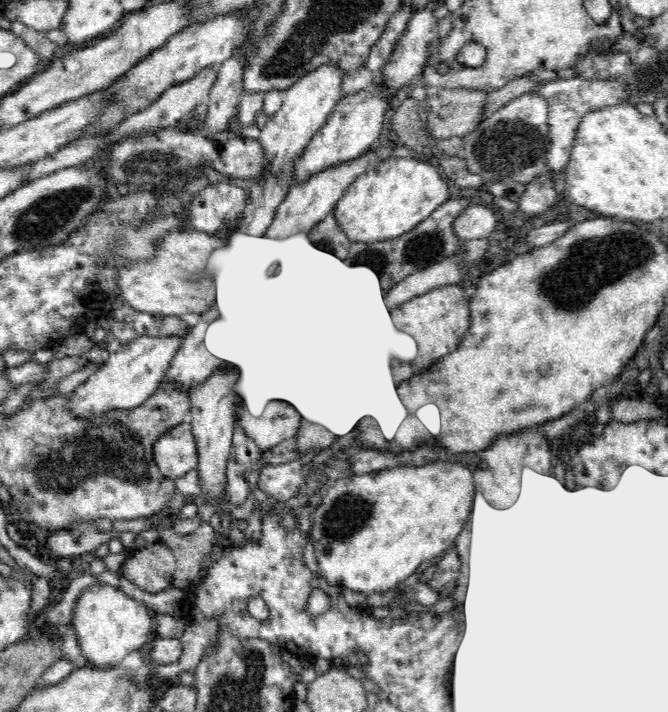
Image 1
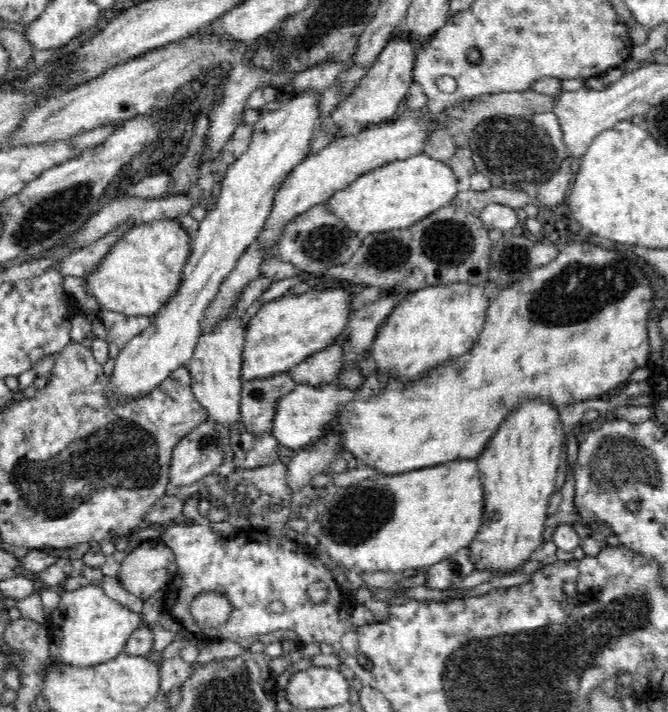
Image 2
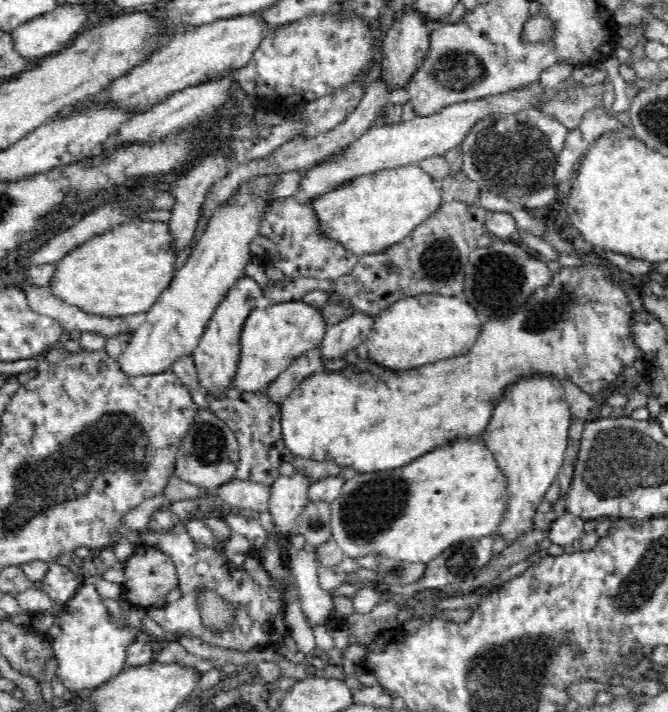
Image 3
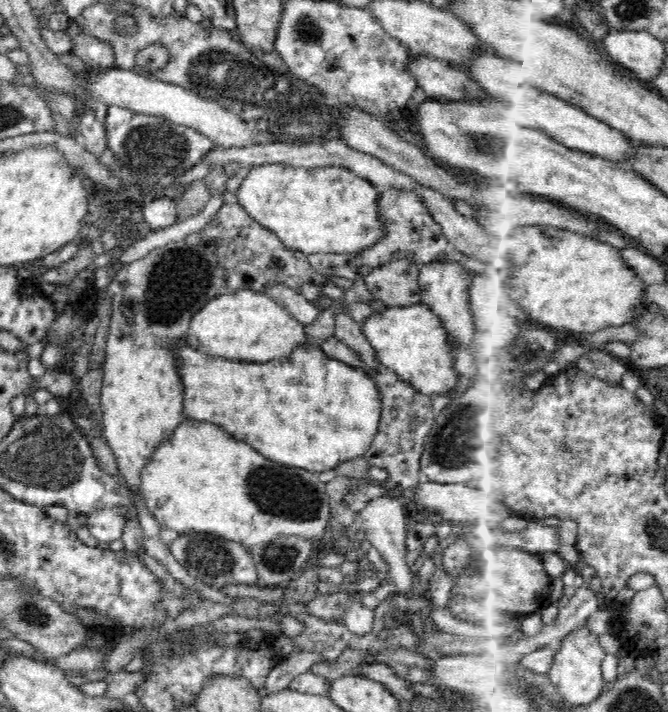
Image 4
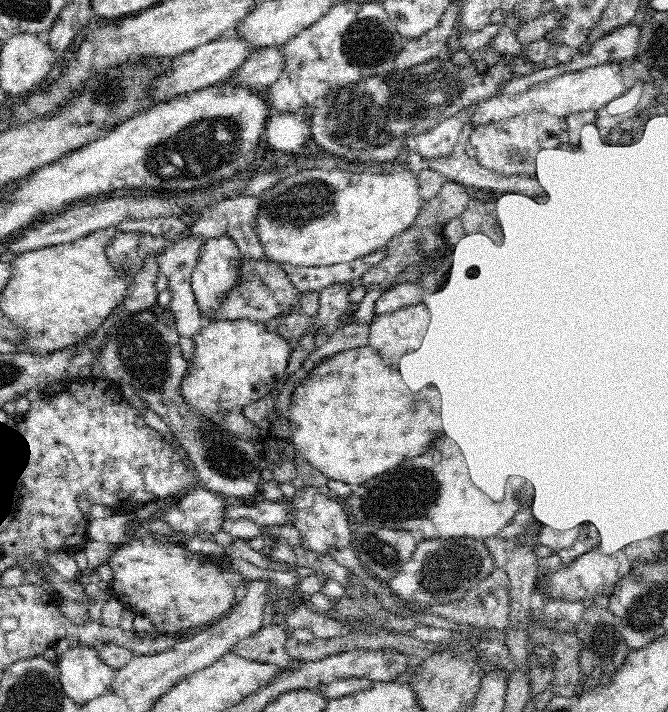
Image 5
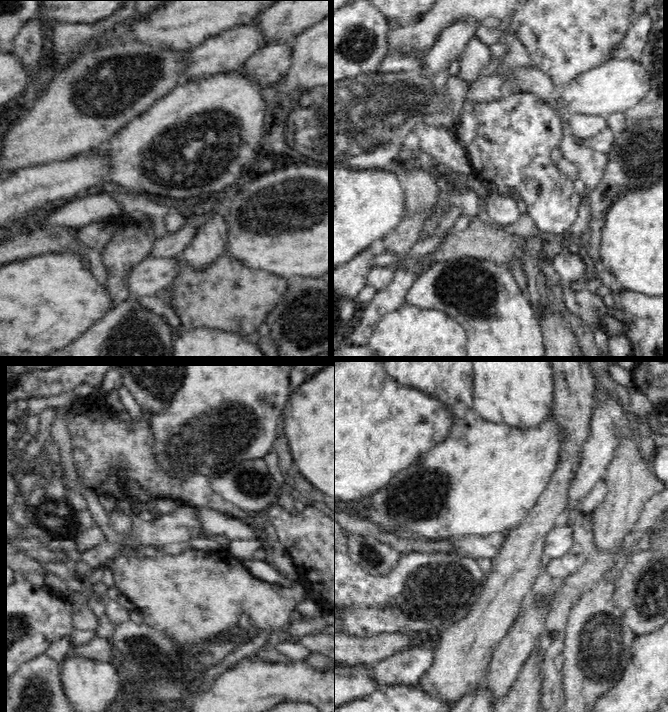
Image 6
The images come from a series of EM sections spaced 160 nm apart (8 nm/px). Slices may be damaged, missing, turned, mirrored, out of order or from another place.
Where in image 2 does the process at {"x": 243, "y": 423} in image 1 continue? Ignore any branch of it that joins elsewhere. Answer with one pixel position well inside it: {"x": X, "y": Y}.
{"x": 581, "y": 325}

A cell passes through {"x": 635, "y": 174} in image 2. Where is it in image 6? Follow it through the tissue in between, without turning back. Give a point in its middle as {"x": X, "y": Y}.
{"x": 655, "y": 238}

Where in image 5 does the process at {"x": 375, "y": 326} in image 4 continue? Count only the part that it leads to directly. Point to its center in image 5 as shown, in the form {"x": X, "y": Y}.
{"x": 237, "y": 361}

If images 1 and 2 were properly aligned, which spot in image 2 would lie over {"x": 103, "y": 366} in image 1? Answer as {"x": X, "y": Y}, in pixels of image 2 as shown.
{"x": 106, "y": 375}

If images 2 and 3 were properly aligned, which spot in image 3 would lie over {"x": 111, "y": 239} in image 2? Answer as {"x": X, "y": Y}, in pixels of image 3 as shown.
{"x": 111, "y": 237}

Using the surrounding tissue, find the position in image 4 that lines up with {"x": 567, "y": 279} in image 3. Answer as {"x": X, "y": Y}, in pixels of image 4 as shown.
{"x": 100, "y": 273}

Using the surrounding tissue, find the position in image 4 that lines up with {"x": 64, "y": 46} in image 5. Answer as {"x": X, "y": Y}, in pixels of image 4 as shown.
{"x": 603, "y": 52}

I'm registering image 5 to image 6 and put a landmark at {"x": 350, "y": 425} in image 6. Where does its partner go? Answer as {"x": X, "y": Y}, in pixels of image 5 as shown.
{"x": 353, "y": 415}

